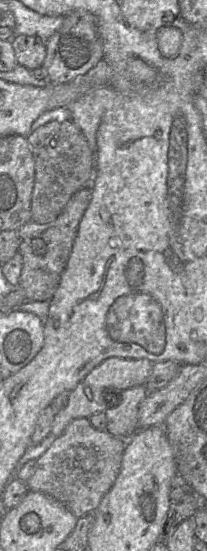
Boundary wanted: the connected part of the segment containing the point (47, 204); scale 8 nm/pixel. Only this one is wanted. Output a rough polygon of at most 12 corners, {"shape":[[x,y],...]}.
{"shape":[[72,119],[28,135],[31,220],[54,221],[91,184],[93,153]]}

